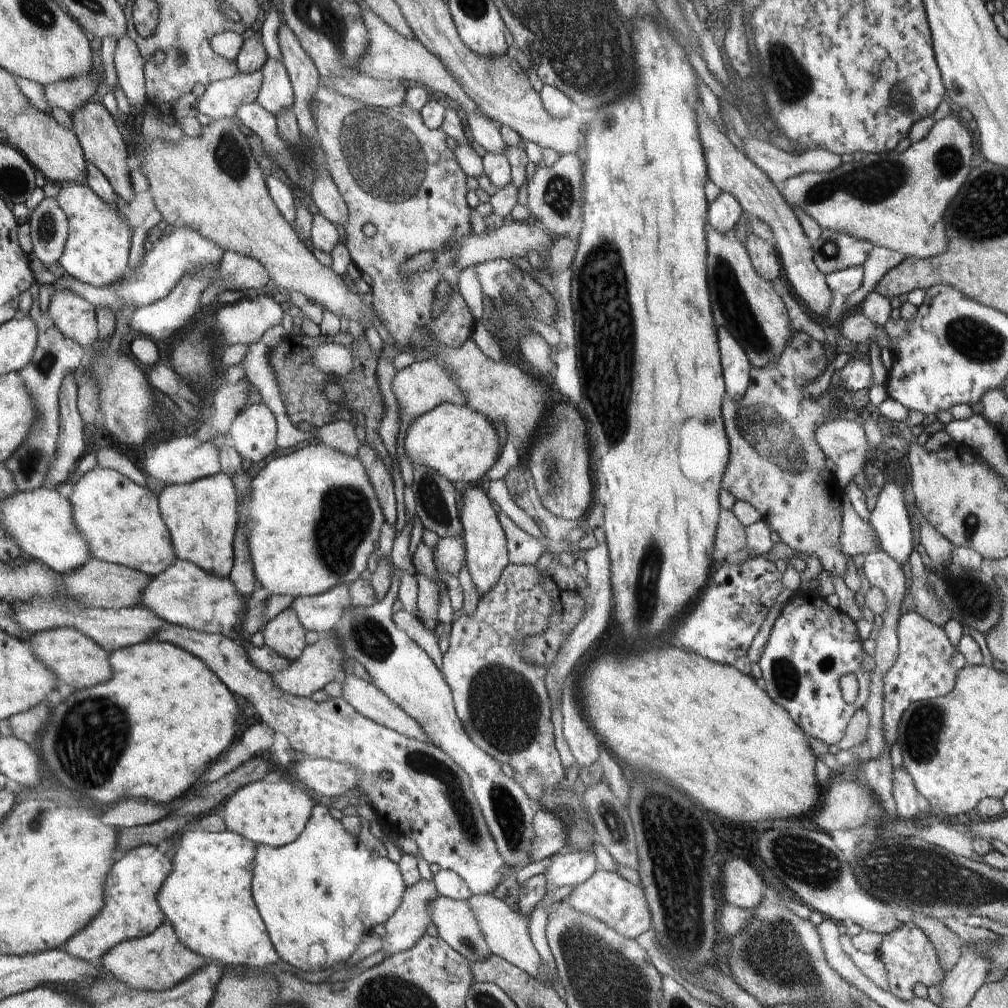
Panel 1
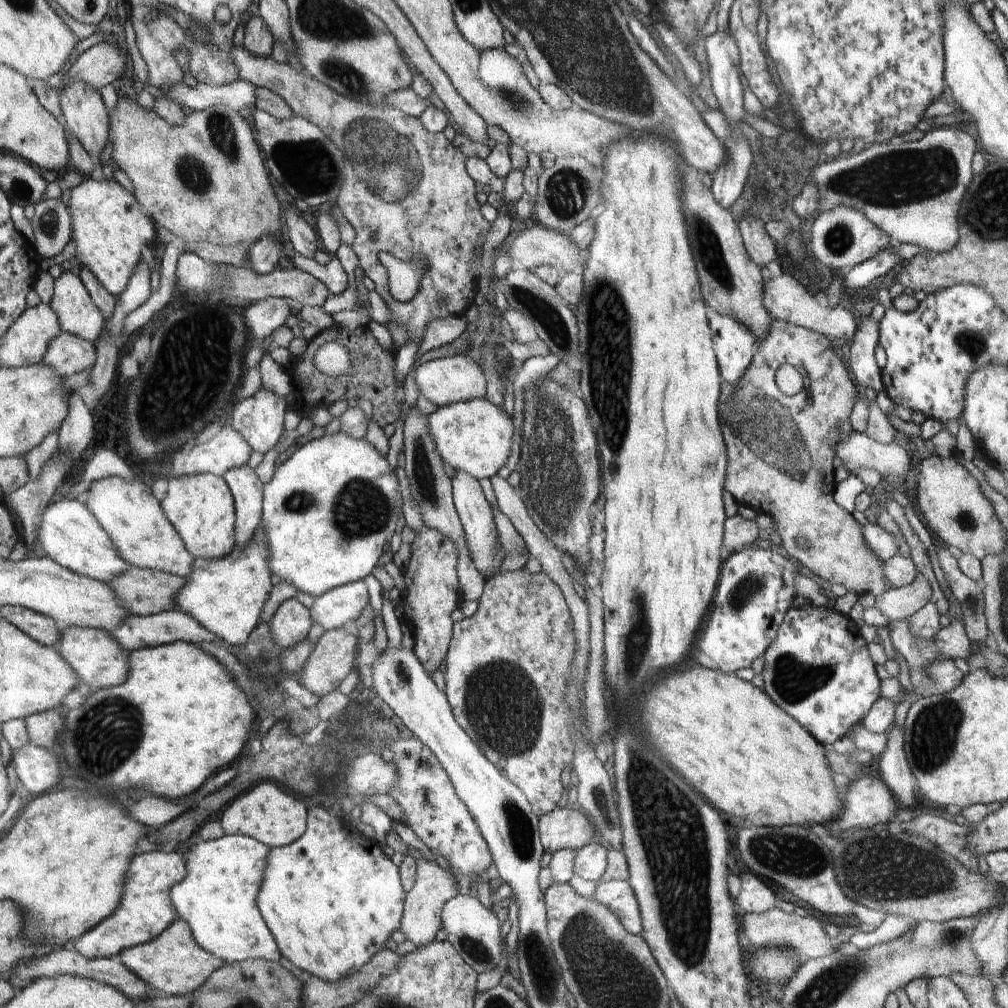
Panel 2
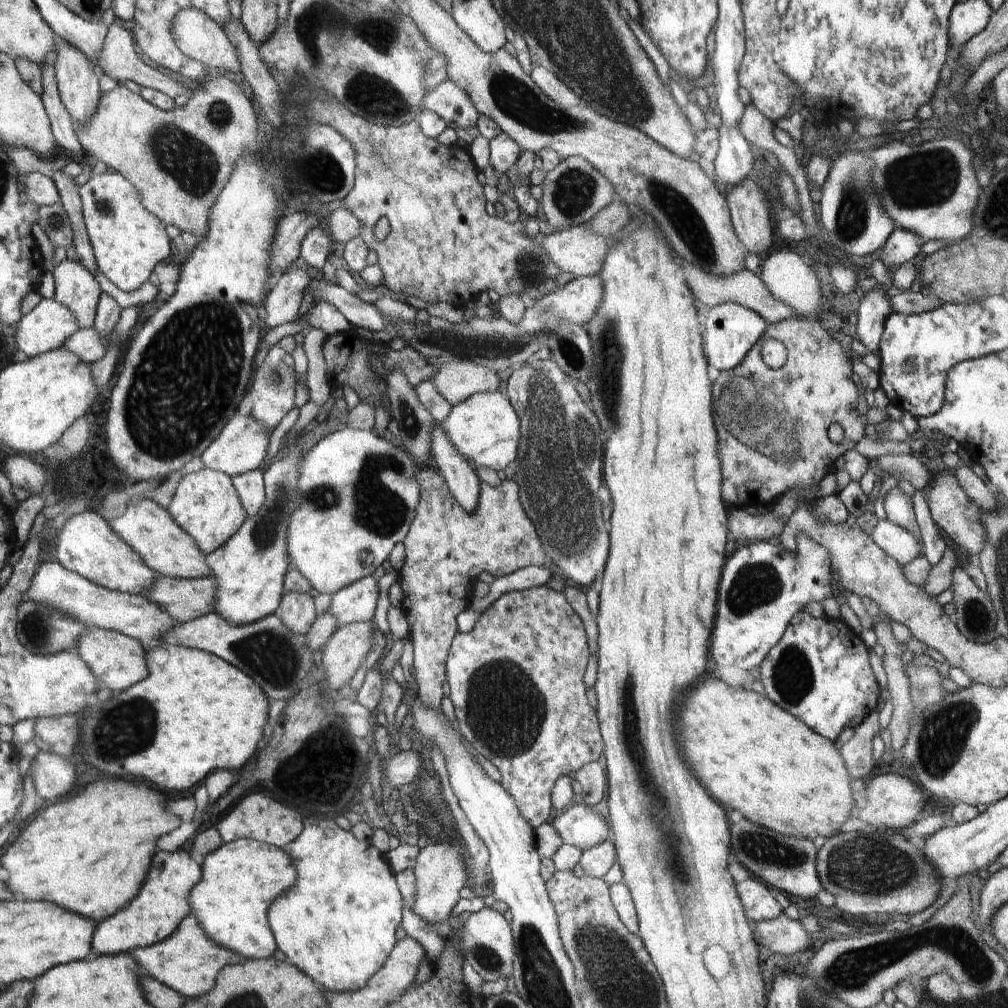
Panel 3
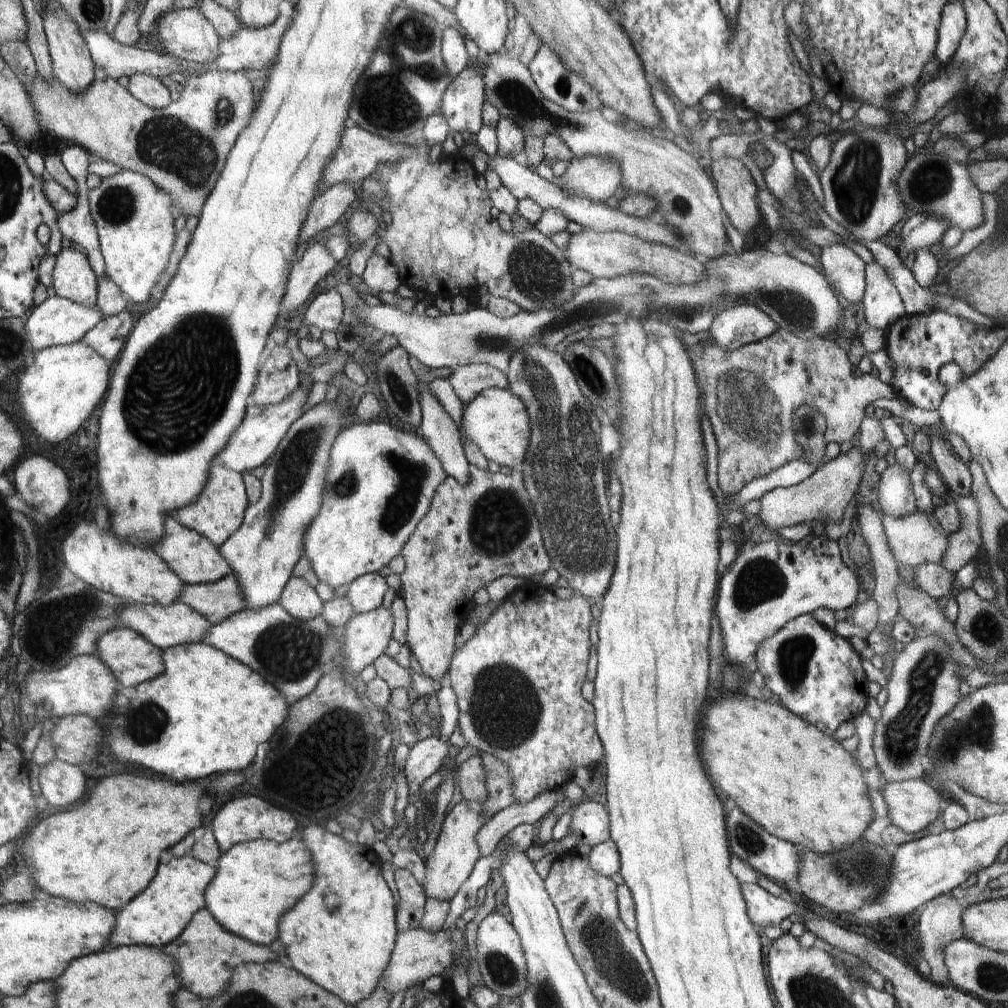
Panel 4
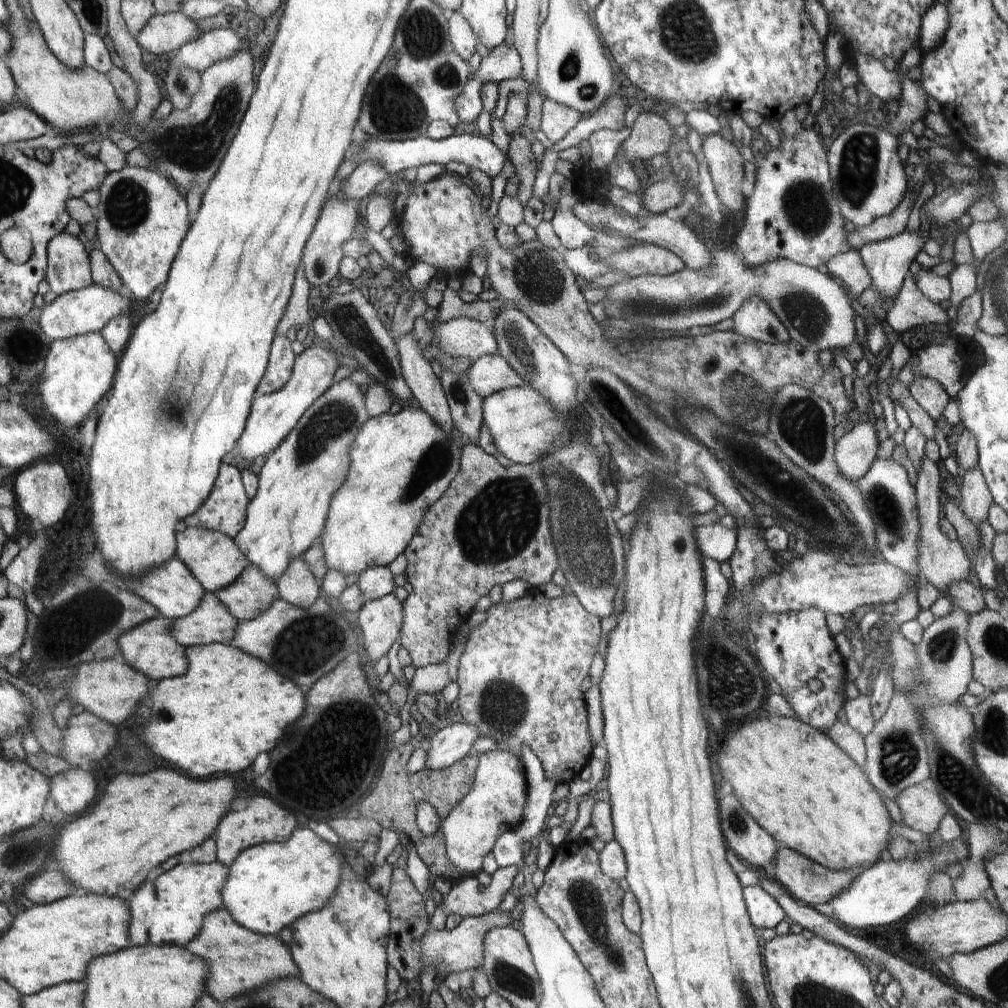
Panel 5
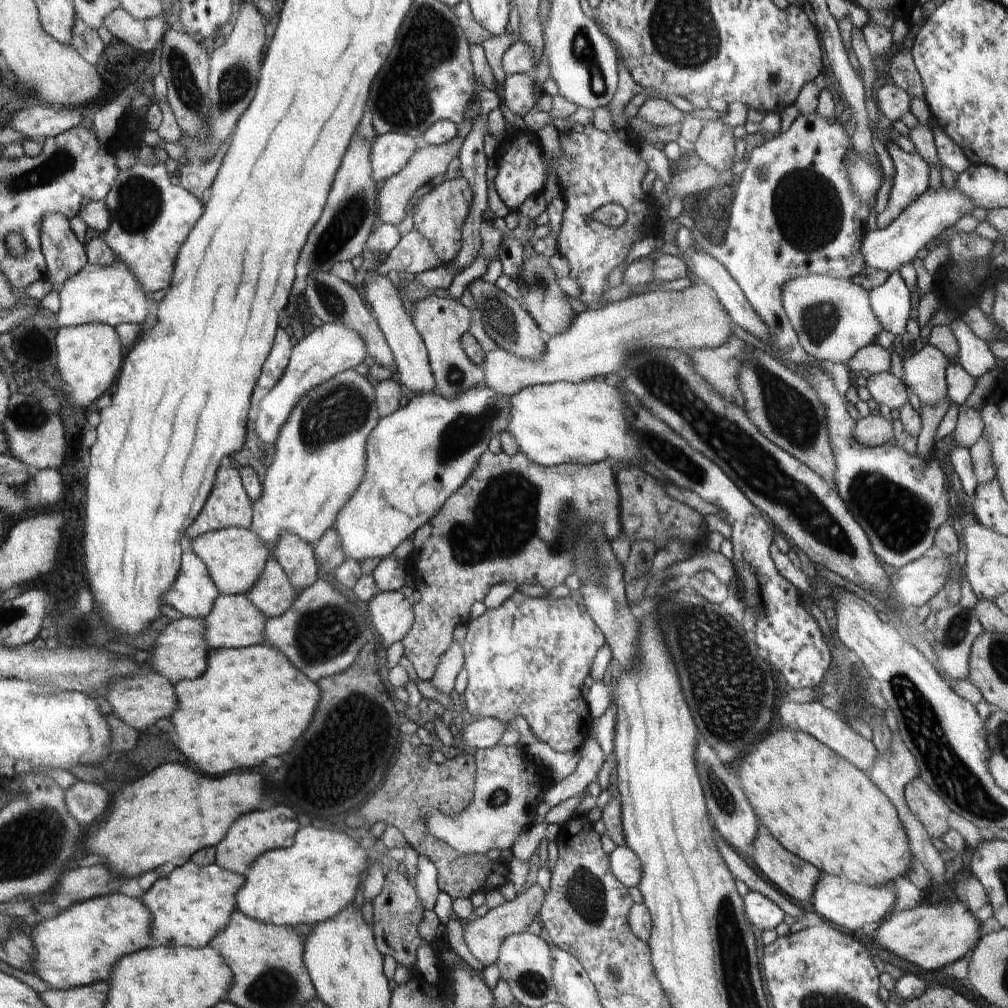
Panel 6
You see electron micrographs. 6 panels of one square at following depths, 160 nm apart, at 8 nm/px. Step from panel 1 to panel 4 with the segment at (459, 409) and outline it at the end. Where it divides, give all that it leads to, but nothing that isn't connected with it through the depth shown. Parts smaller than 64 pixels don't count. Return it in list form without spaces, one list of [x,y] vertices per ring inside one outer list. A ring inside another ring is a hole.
[[[496,388],[482,390],[477,398],[464,405],[461,425],[461,434],[466,436],[474,446],[478,446],[478,450],[486,460],[511,469],[524,462],[528,442],[530,442],[530,422],[528,422],[526,406],[510,390]]]

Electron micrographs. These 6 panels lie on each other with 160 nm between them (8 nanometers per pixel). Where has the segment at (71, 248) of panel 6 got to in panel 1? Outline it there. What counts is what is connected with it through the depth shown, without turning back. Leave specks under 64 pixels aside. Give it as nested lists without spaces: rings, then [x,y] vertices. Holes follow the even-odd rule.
[[[58,289],[51,296],[47,314],[66,338],[81,347],[91,347],[99,340],[95,308],[79,294]]]

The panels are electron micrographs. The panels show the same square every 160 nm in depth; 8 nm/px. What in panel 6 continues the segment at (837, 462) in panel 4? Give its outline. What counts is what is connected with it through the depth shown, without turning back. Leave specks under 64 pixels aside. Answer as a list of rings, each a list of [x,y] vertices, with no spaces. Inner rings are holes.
[[[878,414],[862,418],[854,424],[854,440],[862,446],[882,446],[894,437],[894,424]]]

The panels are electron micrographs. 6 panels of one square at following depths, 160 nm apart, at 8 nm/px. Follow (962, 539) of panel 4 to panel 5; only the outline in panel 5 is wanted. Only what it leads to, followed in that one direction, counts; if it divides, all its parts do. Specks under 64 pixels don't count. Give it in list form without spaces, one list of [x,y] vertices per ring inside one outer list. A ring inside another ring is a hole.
[[[974,468],[962,476],[960,484],[961,508],[964,516],[974,524],[974,528],[979,530],[980,524],[988,522],[988,514],[993,499],[990,490],[980,472],[980,468]]]

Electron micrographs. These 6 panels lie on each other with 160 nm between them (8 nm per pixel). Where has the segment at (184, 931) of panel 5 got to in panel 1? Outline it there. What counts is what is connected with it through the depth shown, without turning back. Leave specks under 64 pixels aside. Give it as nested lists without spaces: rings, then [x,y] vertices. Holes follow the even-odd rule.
[[[142,845],[119,855],[105,880],[102,910],[67,940],[62,949],[72,958],[96,965],[117,944],[152,934],[166,922],[158,906],[157,894],[173,869],[171,860],[154,845]]]

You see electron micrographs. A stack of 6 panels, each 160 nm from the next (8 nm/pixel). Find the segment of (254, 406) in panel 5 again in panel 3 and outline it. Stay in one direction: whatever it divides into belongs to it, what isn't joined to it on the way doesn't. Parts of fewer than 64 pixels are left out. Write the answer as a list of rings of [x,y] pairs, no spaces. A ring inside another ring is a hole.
[[[242,408],[226,423],[220,434],[210,443],[210,446],[200,456],[206,468],[225,472],[229,477],[241,475],[245,472],[255,471],[265,462],[268,452],[268,432],[250,412]]]

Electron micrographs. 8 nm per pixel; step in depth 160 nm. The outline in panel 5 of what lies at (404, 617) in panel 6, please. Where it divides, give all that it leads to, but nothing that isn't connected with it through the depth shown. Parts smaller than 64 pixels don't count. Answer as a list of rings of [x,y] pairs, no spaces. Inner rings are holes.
[[[394,594],[367,601],[358,612],[362,637],[361,649],[372,662],[387,656],[394,642],[399,641],[404,612]]]

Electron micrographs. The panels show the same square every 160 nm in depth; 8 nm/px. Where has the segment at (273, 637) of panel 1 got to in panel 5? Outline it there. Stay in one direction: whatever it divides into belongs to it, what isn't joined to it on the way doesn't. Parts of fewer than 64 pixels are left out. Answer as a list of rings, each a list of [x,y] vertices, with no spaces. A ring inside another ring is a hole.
[[[302,558],[290,560],[286,572],[275,582],[278,597],[296,608],[306,610],[320,598],[320,585]]]

